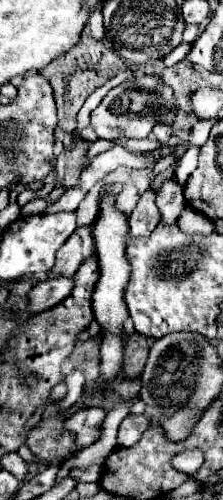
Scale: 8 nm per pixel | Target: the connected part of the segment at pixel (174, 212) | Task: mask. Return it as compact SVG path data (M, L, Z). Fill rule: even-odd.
M167 179L157 191L157 207L161 211L161 221L163 223L177 221L185 205L187 203L183 199L183 187L177 183L177 179Z

